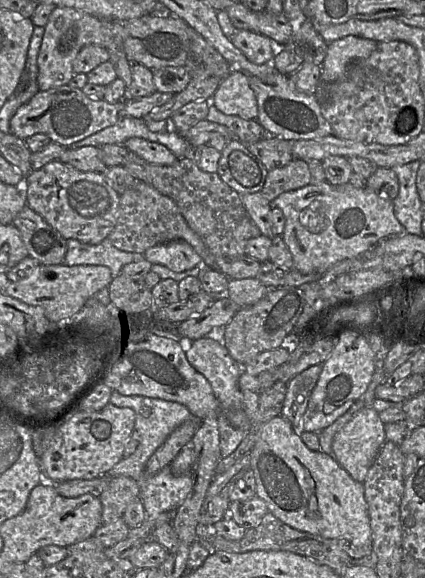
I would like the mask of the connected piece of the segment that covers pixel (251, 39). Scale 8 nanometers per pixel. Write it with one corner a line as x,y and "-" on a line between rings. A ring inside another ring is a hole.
236,29
231,41
254,64
272,62
278,48
267,36
245,29

